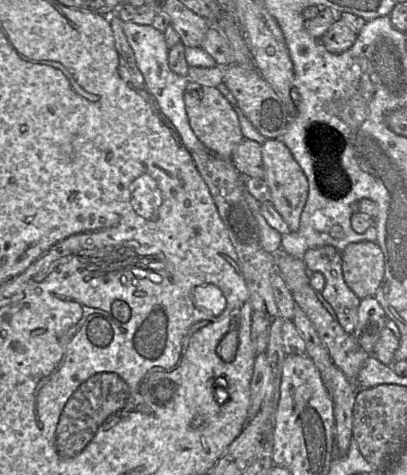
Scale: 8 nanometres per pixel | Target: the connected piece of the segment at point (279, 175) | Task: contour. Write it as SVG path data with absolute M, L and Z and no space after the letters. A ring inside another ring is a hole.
M266 139L262 144L262 160L264 165L264 180L267 182L271 202L275 209L285 219L290 231L300 227L301 215L308 199L308 180L291 151L280 139Z

